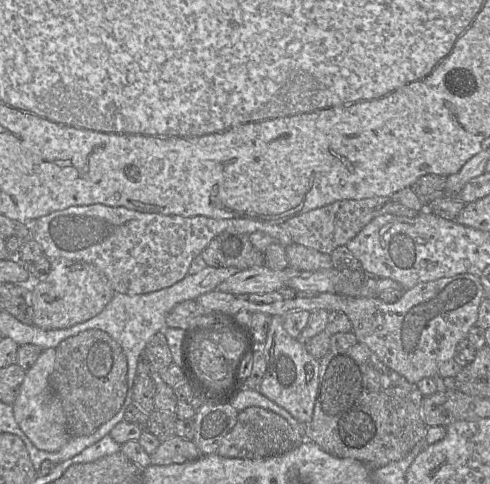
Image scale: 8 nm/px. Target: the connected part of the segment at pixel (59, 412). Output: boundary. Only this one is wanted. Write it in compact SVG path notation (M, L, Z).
M55 348L42 351L35 364L26 371L17 398L13 403L14 418L18 426L39 450L48 452L58 451L70 438L66 429L66 416L61 400L49 384L55 360Z

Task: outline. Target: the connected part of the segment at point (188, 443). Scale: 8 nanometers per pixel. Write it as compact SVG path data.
M177 435L161 442L158 449L150 455L152 465L166 466L183 464L201 457L201 452L192 440Z

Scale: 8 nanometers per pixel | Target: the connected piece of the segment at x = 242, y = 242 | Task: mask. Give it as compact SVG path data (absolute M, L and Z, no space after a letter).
M223 232L202 251L208 266L216 268L236 267L246 270L265 265L264 253L251 243L250 234Z

